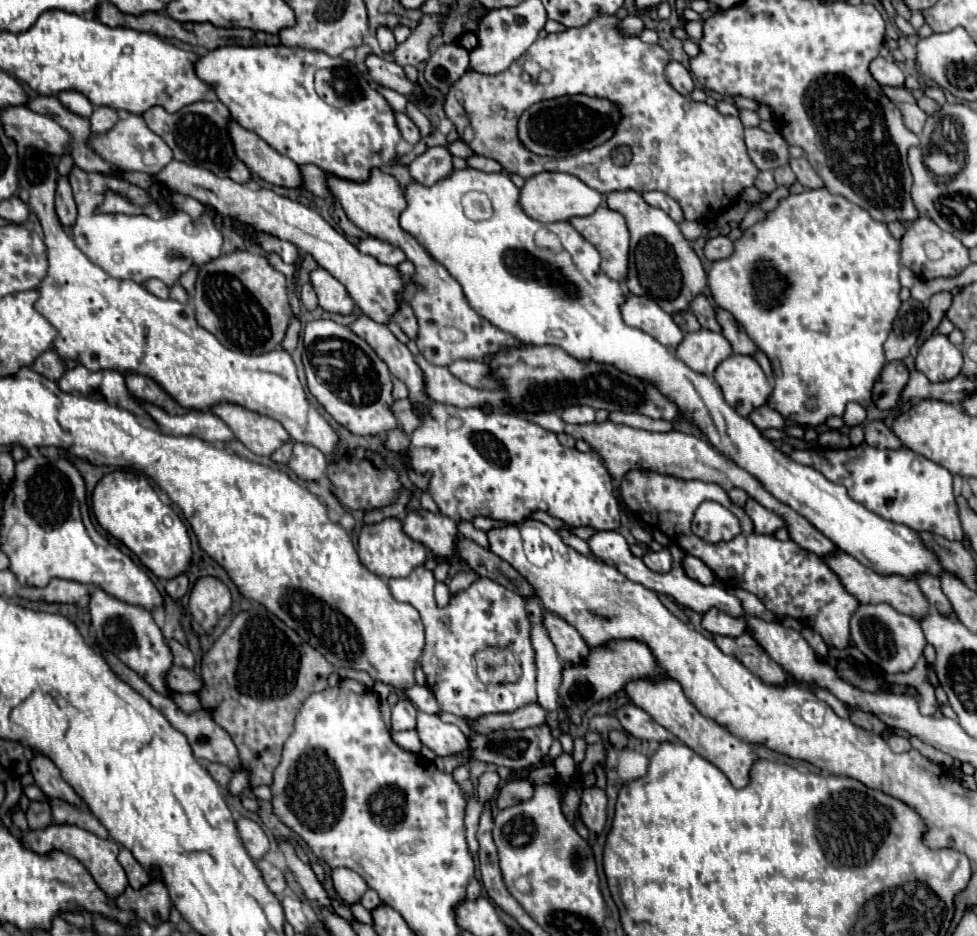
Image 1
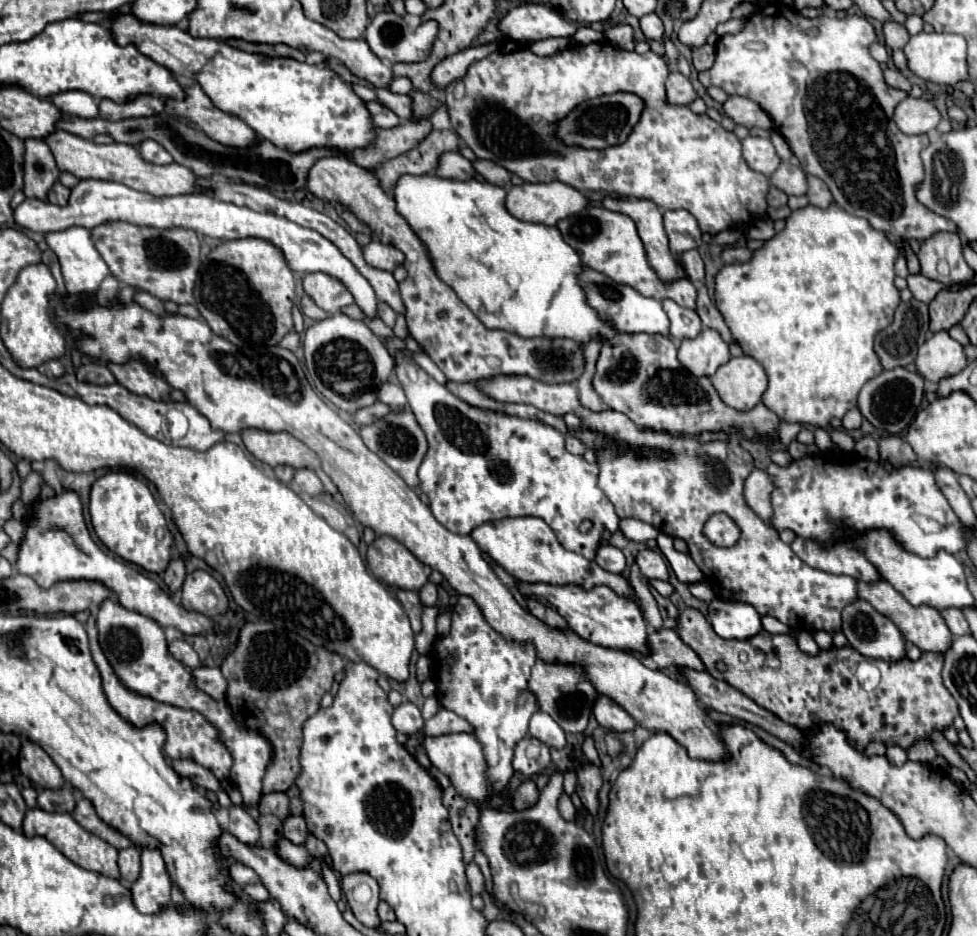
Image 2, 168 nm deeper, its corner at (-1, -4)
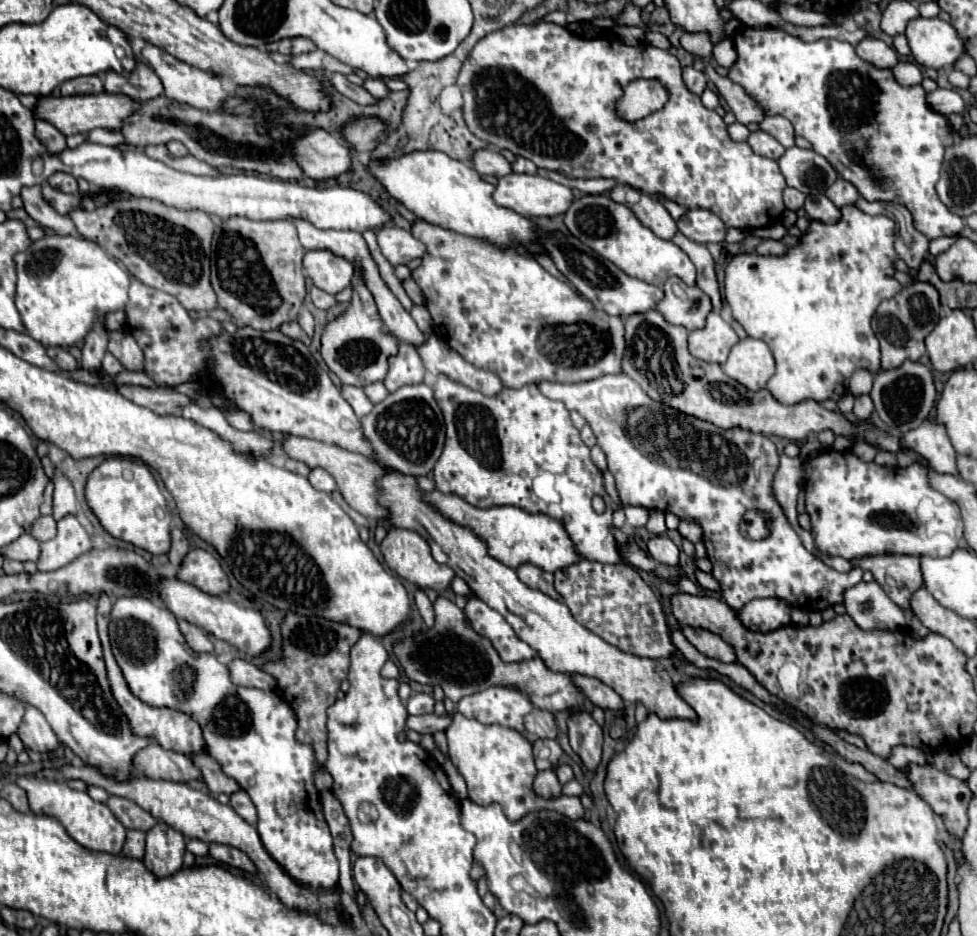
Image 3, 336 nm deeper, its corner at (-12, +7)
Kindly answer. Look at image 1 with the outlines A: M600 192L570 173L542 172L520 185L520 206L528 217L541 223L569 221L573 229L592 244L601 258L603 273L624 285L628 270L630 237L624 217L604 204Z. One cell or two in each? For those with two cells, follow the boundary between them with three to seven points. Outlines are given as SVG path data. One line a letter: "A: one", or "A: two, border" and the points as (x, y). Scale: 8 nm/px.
A: two, border (603, 204), (586, 216), (574, 216), (569, 222)

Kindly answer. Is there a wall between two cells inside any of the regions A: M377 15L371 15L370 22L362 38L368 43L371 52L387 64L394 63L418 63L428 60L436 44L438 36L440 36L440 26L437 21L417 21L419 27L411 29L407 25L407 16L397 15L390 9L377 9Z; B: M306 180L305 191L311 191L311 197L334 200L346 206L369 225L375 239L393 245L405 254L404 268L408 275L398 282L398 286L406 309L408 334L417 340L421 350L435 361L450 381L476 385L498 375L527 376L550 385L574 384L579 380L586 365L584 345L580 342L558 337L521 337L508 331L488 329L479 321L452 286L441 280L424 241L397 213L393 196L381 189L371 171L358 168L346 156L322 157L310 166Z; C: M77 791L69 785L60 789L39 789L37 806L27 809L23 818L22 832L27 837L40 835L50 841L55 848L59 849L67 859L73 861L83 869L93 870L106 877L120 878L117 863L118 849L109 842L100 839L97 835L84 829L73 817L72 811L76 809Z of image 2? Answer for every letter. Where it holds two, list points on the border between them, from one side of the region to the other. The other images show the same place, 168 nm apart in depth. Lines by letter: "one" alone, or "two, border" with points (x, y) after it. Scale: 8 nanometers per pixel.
A: one
B: one
C: two, border (37, 806), (52, 811), (68, 811), (71, 813)

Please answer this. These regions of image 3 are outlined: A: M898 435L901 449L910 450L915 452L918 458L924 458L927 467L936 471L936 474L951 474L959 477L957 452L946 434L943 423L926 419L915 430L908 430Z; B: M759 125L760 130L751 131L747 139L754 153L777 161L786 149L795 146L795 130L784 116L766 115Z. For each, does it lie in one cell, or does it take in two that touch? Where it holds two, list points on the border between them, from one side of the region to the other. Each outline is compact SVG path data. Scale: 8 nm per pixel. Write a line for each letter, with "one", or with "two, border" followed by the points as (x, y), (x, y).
A: one
B: two, border (760, 129), (773, 135), (786, 148)

